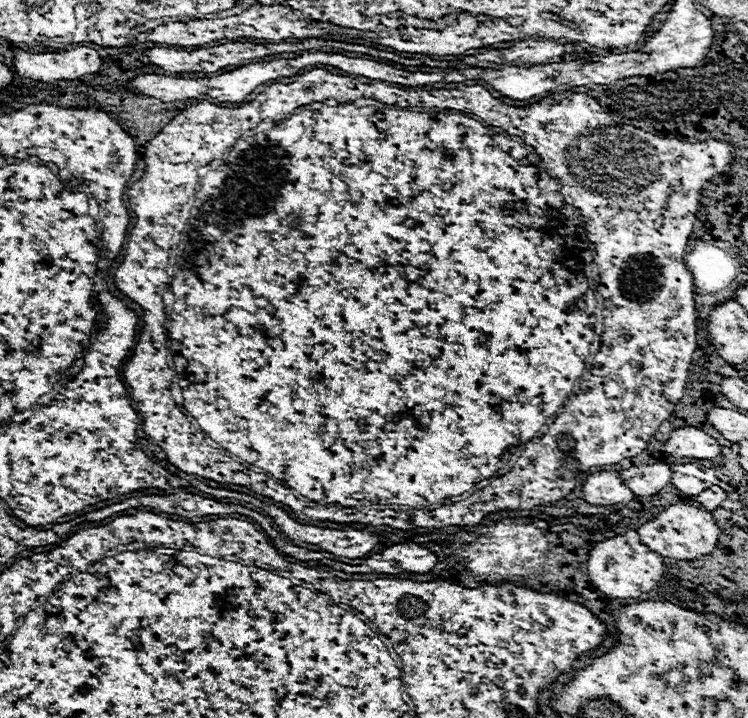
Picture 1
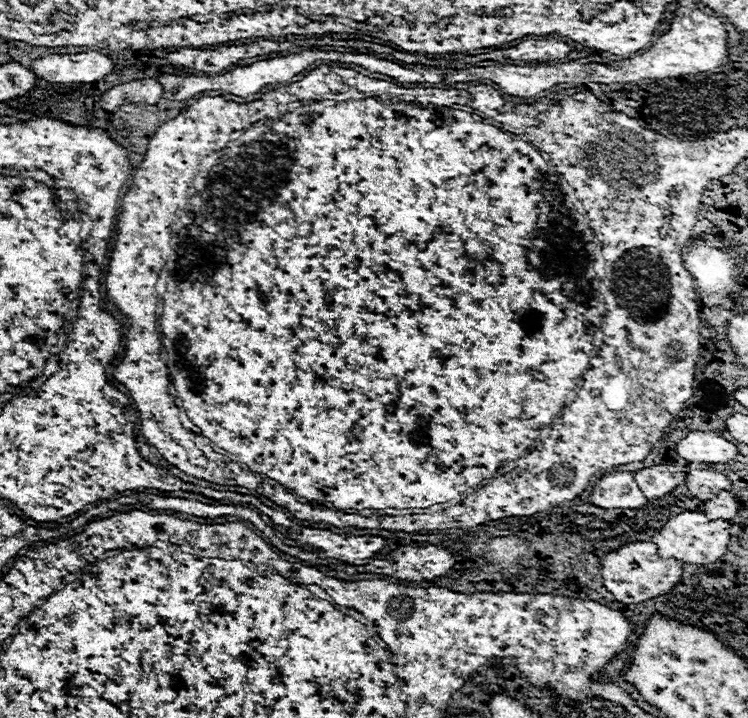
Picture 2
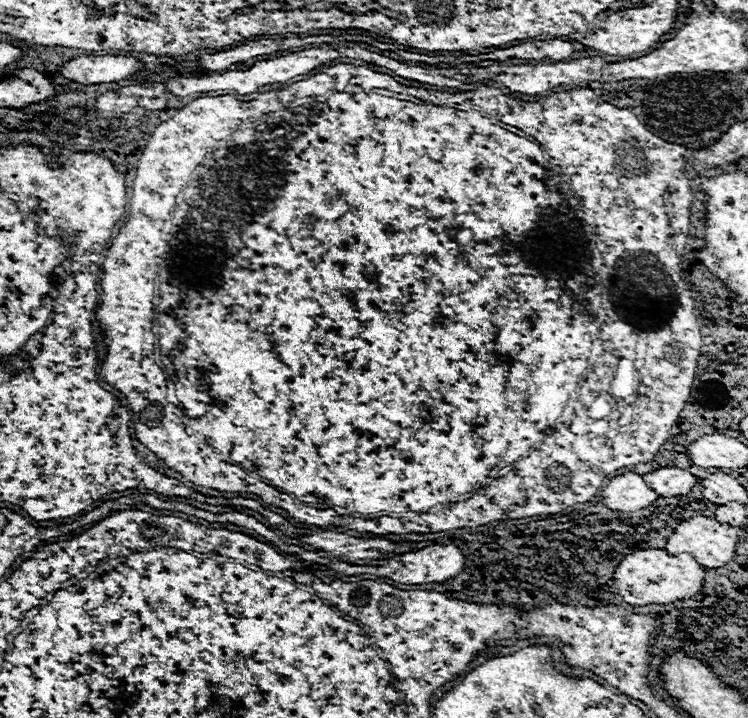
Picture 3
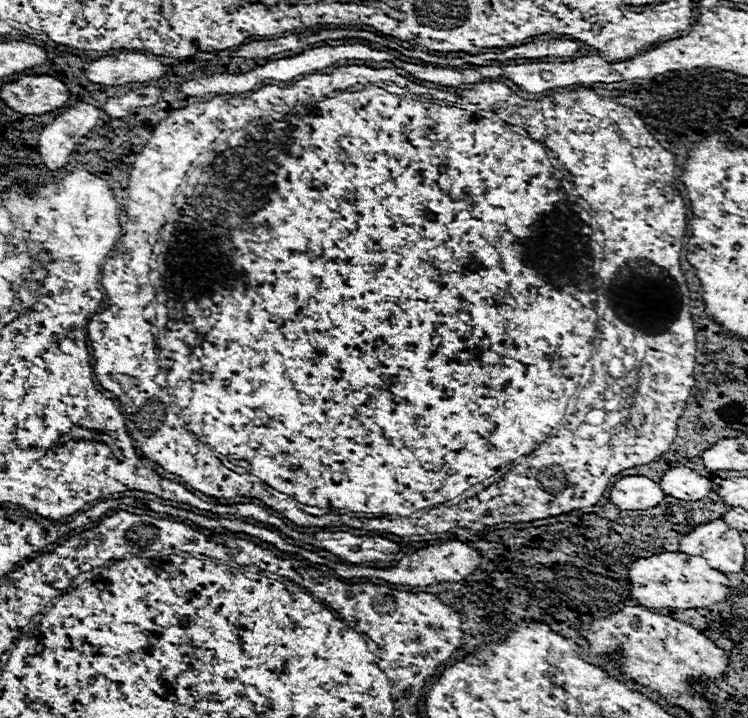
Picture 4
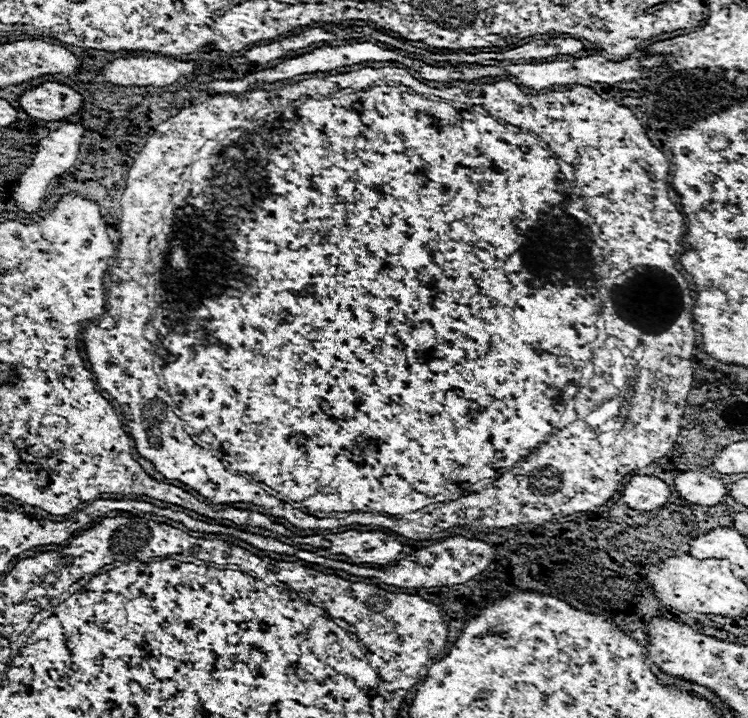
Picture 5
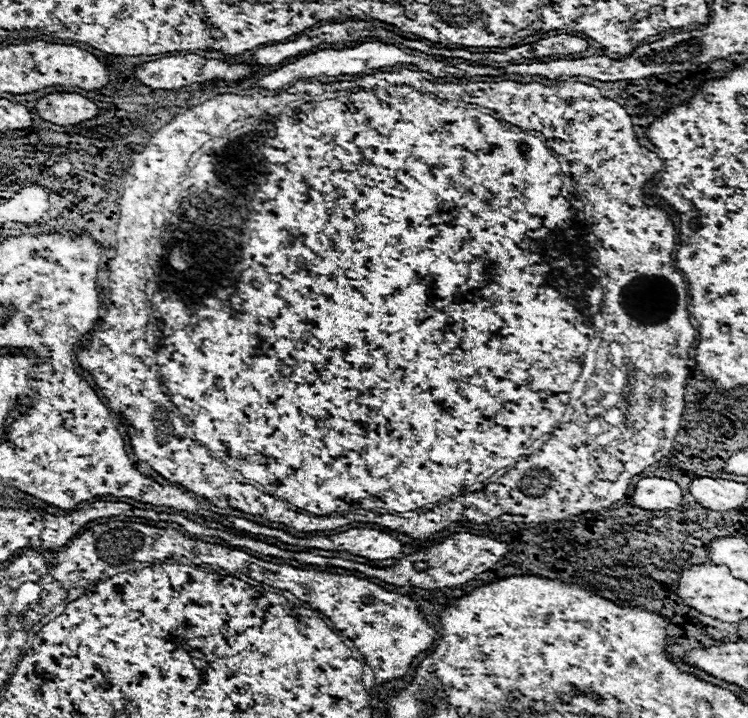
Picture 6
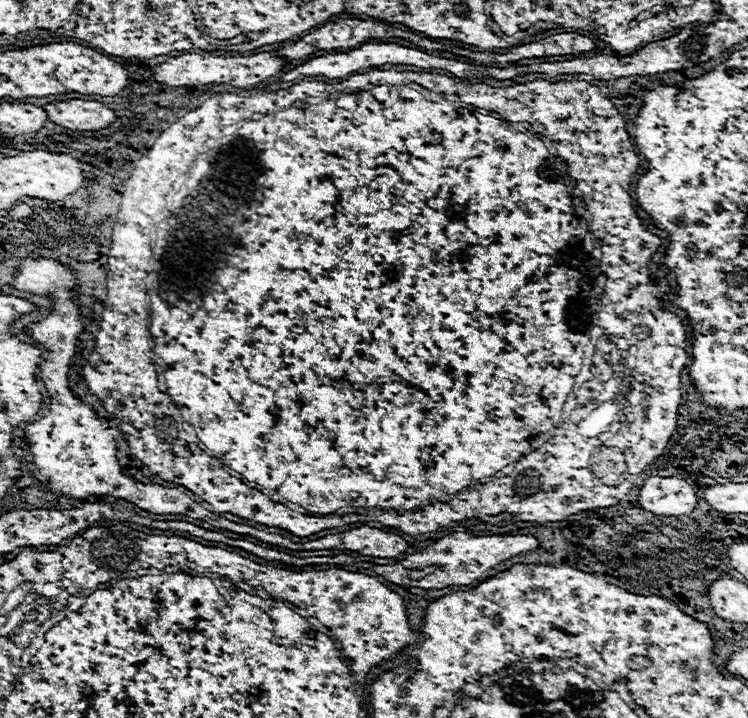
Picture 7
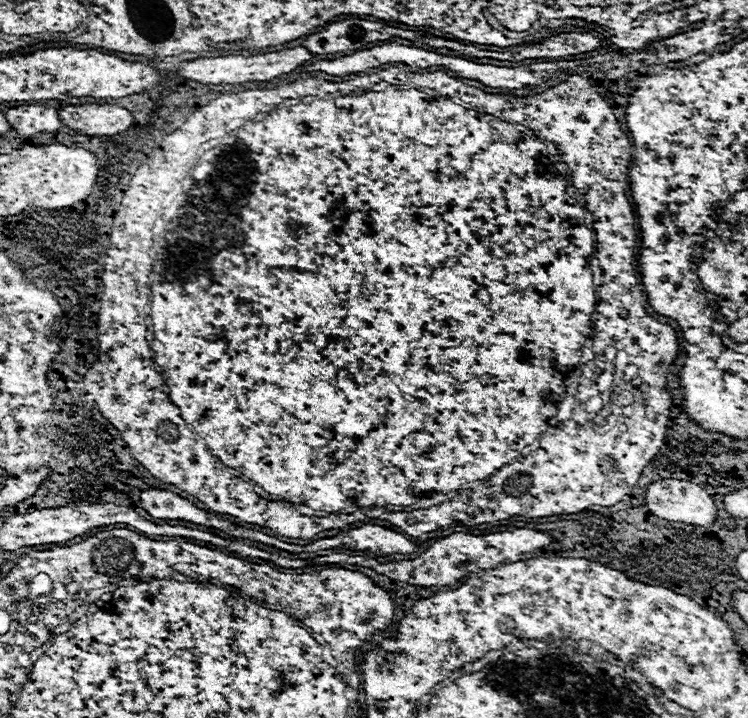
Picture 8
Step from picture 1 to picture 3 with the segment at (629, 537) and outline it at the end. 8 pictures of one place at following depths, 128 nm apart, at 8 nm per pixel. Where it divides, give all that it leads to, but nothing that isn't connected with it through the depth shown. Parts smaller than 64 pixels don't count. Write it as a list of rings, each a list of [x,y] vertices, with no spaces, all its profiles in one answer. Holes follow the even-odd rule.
[[[650,548],[650,550],[634,550],[628,554],[614,570],[614,586],[618,594],[630,606],[648,606],[648,604],[668,604],[696,594],[704,580],[704,568],[690,556],[678,554],[670,556],[666,550]]]

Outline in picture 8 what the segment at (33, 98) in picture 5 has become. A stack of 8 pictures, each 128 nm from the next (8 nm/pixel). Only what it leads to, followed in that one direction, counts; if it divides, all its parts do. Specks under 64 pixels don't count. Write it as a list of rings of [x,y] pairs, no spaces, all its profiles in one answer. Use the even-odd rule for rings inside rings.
[[[82,104],[58,108],[64,126],[86,136],[114,136],[132,126],[134,118],[126,108],[114,104]]]

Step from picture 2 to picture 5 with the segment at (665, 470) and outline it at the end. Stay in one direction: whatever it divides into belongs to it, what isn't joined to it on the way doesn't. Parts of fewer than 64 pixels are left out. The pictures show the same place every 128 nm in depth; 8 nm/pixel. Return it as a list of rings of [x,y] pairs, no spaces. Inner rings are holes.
[[[686,470],[680,472],[674,478],[674,490],[692,504],[700,504],[700,506],[716,506],[722,502],[722,498],[730,492],[722,480],[718,478],[710,478],[704,472],[696,472],[696,470]]]

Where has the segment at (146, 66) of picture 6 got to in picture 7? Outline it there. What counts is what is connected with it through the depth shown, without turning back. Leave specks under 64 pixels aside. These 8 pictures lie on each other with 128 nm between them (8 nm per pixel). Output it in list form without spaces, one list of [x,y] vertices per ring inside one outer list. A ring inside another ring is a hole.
[[[268,52],[256,56],[208,56],[208,54],[184,54],[176,58],[168,58],[166,62],[152,68],[152,78],[166,86],[198,86],[198,84],[230,84],[236,88],[246,88],[250,84],[258,84],[282,70],[286,60],[274,58]]]

